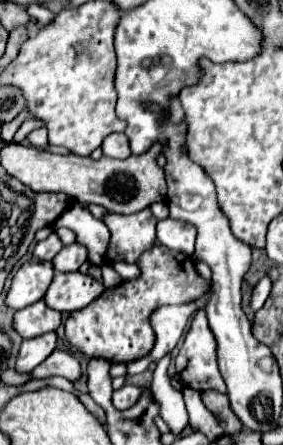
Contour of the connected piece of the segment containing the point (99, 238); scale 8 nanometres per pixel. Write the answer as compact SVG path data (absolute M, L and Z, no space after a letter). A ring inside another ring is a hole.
M73 203L73 207L65 209L53 225L71 229L75 233L75 241L85 245L89 259L95 265L103 263L103 251L107 249L107 227L103 227L101 219L95 219L79 203Z

